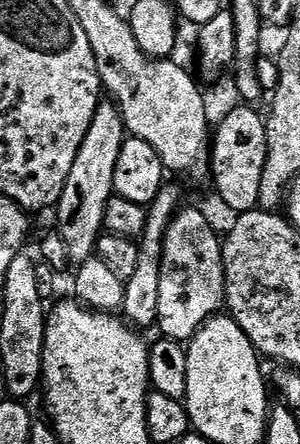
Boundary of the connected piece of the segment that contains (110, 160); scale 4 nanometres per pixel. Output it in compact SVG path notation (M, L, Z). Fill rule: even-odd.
M111 101L100 102L86 137L82 137L82 149L78 149L78 157L74 157L74 166L70 169L70 177L66 177L60 202L54 208L55 226L73 264L79 265L93 258L96 242L104 231L106 205L114 194L114 165L118 165L118 153L122 153L125 138L124 122L116 104Z

